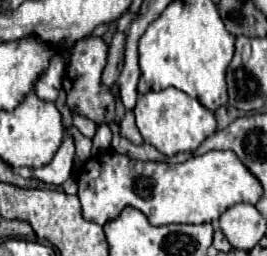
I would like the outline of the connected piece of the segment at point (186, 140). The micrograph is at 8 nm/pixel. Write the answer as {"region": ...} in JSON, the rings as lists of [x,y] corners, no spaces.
{"region":[[[175,87],[141,95],[133,111],[137,117],[137,127],[139,127],[145,143],[153,145],[157,151],[161,151],[167,157],[173,157],[173,155],[185,153],[185,151],[195,151],[217,129],[215,115],[209,109],[205,109],[203,105],[199,105],[197,99],[189,97],[187,93],[183,93]]]}

